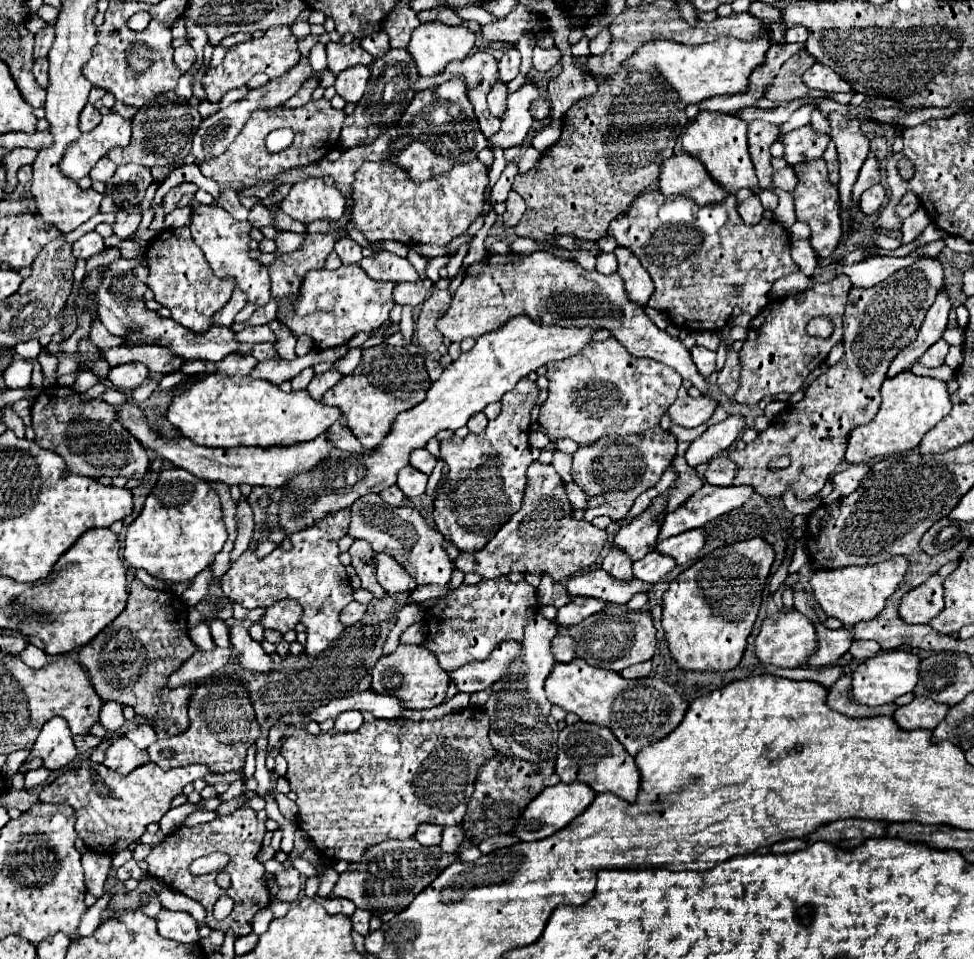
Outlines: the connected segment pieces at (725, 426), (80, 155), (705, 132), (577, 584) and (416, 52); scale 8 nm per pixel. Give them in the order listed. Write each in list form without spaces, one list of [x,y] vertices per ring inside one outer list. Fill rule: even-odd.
[[[728,417],[726,421],[708,427],[696,441],[690,443],[686,451],[686,463],[690,467],[698,467],[712,457],[718,457],[722,451],[726,451],[734,439],[744,431],[744,419],[742,417]]]
[[[108,113],[102,117],[96,129],[82,133],[68,149],[60,161],[64,175],[78,181],[90,173],[90,169],[102,159],[112,147],[126,147],[130,143],[132,119],[124,119],[118,113]]]
[[[702,111],[694,121],[688,123],[682,135],[682,145],[706,167],[706,171],[710,171],[710,177],[716,183],[722,183],[722,187],[726,187],[726,191],[730,191],[732,195],[736,195],[744,187],[760,187],[750,163],[746,147],[746,123],[742,119],[714,111]]]
[[[596,569],[596,571],[588,571],[582,575],[570,577],[566,591],[570,597],[594,597],[594,599],[602,599],[606,603],[624,605],[626,601],[632,599],[632,595],[636,595],[640,591],[650,591],[652,587],[654,585],[642,583],[640,579],[632,579],[630,583],[624,583],[624,581],[610,577],[606,571]]]
[[[422,23],[412,33],[408,45],[422,77],[432,77],[444,71],[454,59],[466,59],[474,49],[474,33],[466,27],[450,27],[444,23]]]

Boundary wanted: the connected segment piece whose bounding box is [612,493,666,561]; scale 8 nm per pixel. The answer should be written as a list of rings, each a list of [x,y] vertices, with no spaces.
[[[662,493],[652,501],[652,505],[640,517],[636,517],[630,525],[622,527],[616,533],[612,545],[622,549],[626,555],[630,555],[632,561],[638,561],[646,553],[654,551],[658,531],[660,531],[660,527],[656,523],[656,517],[664,515],[664,507],[666,507],[666,497]]]

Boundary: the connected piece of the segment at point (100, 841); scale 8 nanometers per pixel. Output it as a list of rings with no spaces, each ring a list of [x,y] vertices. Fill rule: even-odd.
[[[82,759],[78,761],[74,767],[70,767],[66,773],[62,773],[54,783],[46,785],[40,791],[40,801],[42,803],[66,803],[76,811],[76,833],[78,837],[88,845],[88,849],[96,851],[96,853],[118,853],[122,849],[126,849],[128,845],[136,843],[144,831],[148,823],[158,823],[164,813],[170,809],[170,803],[176,795],[182,793],[186,783],[192,783],[196,779],[204,779],[208,773],[206,765],[186,765],[186,767],[178,767],[178,769],[162,769],[156,763],[146,763],[142,767],[138,767],[138,771],[134,769],[130,775],[122,777],[120,773],[106,769],[100,763],[92,763],[90,759]]]

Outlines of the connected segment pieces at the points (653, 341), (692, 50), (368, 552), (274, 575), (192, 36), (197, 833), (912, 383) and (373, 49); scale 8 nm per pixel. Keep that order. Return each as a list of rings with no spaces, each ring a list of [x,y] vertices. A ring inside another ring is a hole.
[[[536,251],[528,257],[514,253],[488,255],[470,265],[448,313],[436,323],[436,327],[446,339],[460,343],[466,337],[478,339],[484,333],[496,331],[518,315],[526,315],[542,325],[558,323],[558,327],[608,329],[634,357],[648,357],[666,363],[706,395],[706,379],[696,371],[690,351],[680,339],[658,329],[644,309],[628,299],[618,273],[602,275],[598,271],[586,271],[576,261],[562,261],[550,251]]]
[[[760,35],[758,39],[738,41],[732,37],[716,39],[704,45],[682,45],[674,41],[650,41],[640,47],[628,61],[626,67],[634,71],[658,71],[680,95],[680,101],[694,105],[718,95],[736,95],[748,91],[748,79],[752,71],[764,63],[770,49],[770,39]]]
[[[354,539],[352,547],[350,547],[350,555],[352,555],[352,567],[356,569],[356,575],[362,581],[362,587],[368,589],[376,599],[386,599],[386,591],[382,591],[382,587],[376,581],[376,571],[374,571],[374,551],[370,547],[370,543],[362,541],[362,539]]]
[[[350,509],[330,513],[314,527],[290,535],[292,541],[290,551],[280,549],[286,535],[276,525],[270,527],[270,541],[274,541],[278,547],[268,557],[258,559],[254,555],[258,539],[254,537],[248,551],[244,551],[242,557],[236,559],[230,571],[222,577],[220,587],[224,591],[224,597],[230,599],[232,603],[240,603],[246,609],[270,607],[272,603],[282,599],[296,599],[304,607],[302,623],[306,625],[308,633],[306,655],[322,653],[344,631],[344,625],[340,623],[340,611],[354,601],[346,569],[338,559],[340,555],[338,539],[346,535],[348,523],[350,523]]]
[[[186,19],[186,37],[190,39],[188,43],[194,47],[194,51],[198,53],[198,61],[196,61],[194,67],[192,67],[192,71],[196,71],[196,69],[200,69],[202,63],[204,63],[204,59],[202,59],[202,49],[204,49],[204,45],[208,43],[208,37],[206,37],[206,31],[204,31],[202,27],[198,27],[192,19]]]
[[[240,807],[238,811],[234,811],[232,815],[220,815],[220,819],[214,819],[206,825],[198,825],[198,827],[180,827],[176,829],[172,835],[168,835],[160,845],[152,847],[150,855],[146,857],[148,863],[148,873],[160,881],[164,881],[168,887],[174,887],[176,891],[180,891],[182,895],[198,901],[204,909],[206,909],[206,925],[210,929],[218,929],[222,933],[232,931],[234,937],[244,937],[248,933],[252,933],[252,917],[256,911],[264,909],[270,903],[270,893],[264,881],[264,865],[256,859],[260,847],[262,847],[262,839],[266,833],[266,825],[264,821],[260,821],[256,817],[256,813],[250,807]],[[208,853],[226,853],[230,857],[228,863],[228,873],[232,875],[232,887],[230,891],[222,891],[216,881],[214,875],[202,875],[196,877],[190,873],[190,863],[198,857],[204,857]],[[220,895],[230,895],[234,899],[234,909],[232,913],[224,919],[224,921],[216,921],[212,917],[212,907],[216,903],[216,899]]]
[[[910,371],[900,373],[894,379],[886,379],[880,391],[882,391],[882,407],[876,419],[868,425],[856,427],[848,439],[846,451],[848,463],[864,463],[880,455],[902,453],[918,447],[924,433],[928,433],[952,409],[944,381],[916,377]]]
[[[378,31],[374,35],[368,35],[362,39],[362,47],[372,55],[372,57],[382,57],[390,49],[388,45],[388,35],[384,31]]]

